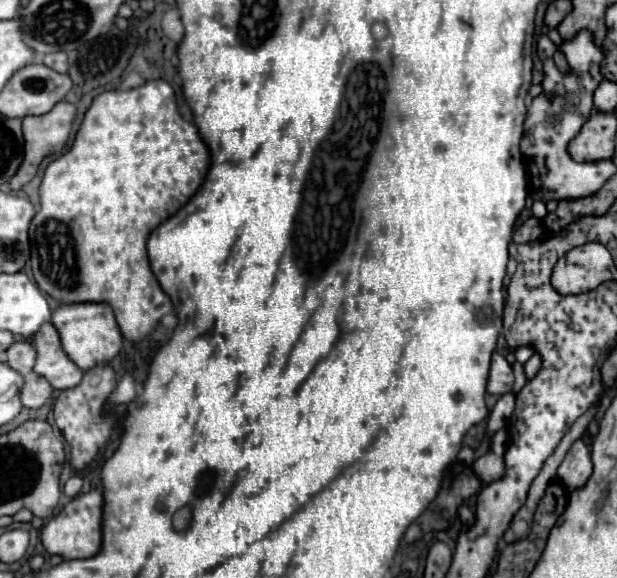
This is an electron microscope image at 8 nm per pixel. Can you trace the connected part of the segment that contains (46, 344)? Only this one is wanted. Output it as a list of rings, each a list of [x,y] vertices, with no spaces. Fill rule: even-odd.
[[[47,322],[39,328],[39,332],[33,336],[33,346],[37,352],[35,372],[45,376],[53,390],[67,390],[79,384],[83,372],[63,352],[53,324]]]

